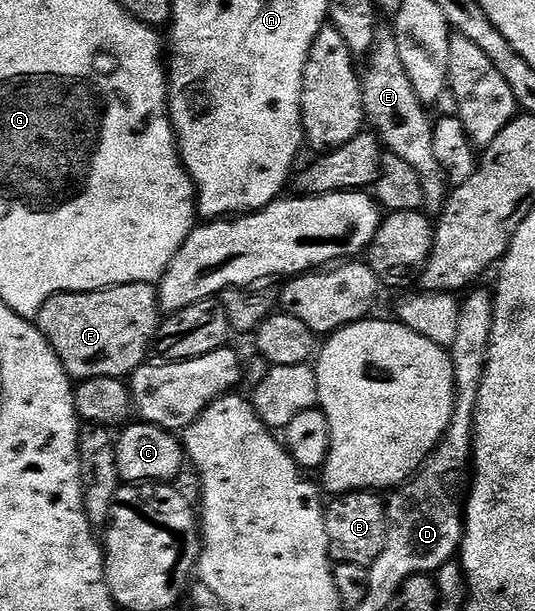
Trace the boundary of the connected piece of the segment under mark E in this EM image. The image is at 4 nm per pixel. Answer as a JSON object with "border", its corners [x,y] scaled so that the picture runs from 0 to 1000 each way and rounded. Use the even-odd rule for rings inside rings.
{"border":[[[710,49],[701,59],[701,70],[684,92],[686,111],[677,111],[679,187],[684,200],[697,206],[699,219],[729,252],[750,257],[772,270],[779,290],[787,290],[791,311],[791,337],[806,355],[826,347],[836,331],[839,301],[836,285],[828,282],[824,264],[817,264],[817,249],[809,245],[809,195],[798,190],[800,177],[772,152],[772,133],[764,133],[764,119],[757,119],[757,106],[750,106],[750,80],[742,80],[742,67],[729,49]]]}

